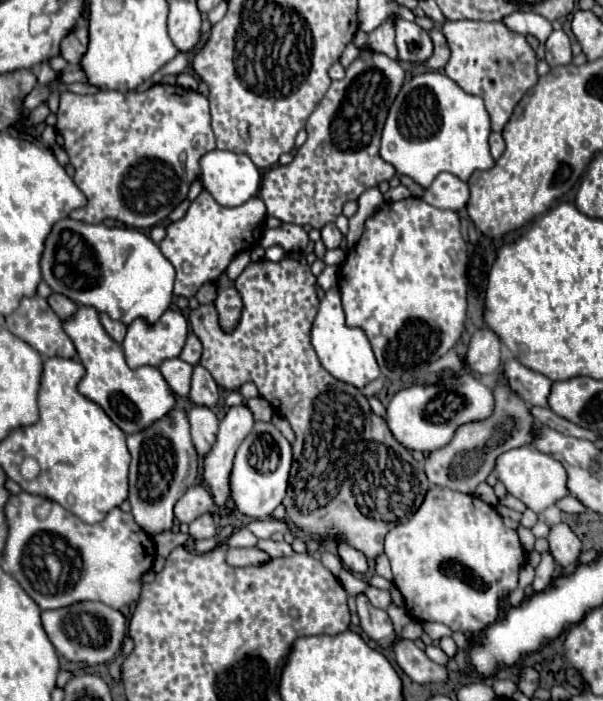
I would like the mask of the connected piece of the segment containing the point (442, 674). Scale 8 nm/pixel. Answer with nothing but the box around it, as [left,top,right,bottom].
[394,640,448,684]

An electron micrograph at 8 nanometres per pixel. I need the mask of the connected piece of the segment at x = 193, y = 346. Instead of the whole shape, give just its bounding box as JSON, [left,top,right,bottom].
[180,332,202,364]

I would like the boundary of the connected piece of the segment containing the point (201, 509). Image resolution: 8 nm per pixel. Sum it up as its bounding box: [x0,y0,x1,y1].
[174,484,232,524]

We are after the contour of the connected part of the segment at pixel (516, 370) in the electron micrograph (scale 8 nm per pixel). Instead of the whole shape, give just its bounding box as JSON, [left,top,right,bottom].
[502,360,552,408]

